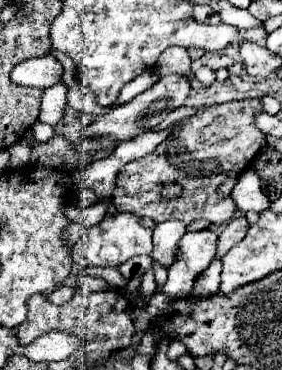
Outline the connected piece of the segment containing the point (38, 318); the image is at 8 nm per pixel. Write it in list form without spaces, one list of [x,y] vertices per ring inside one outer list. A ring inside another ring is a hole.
[[[76,290],[72,300],[56,306],[44,294],[34,294],[28,300],[28,318],[18,326],[18,342],[22,346],[32,344],[34,338],[50,332],[50,330],[106,330],[108,342],[118,342],[120,348],[130,346],[134,336],[134,322],[130,316],[130,300],[124,290],[106,290],[106,292],[88,292]]]

